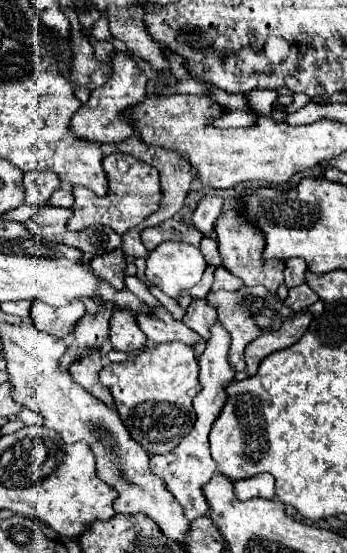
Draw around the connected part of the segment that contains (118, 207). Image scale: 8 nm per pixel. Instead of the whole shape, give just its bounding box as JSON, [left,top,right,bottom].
[66,151,162,235]

